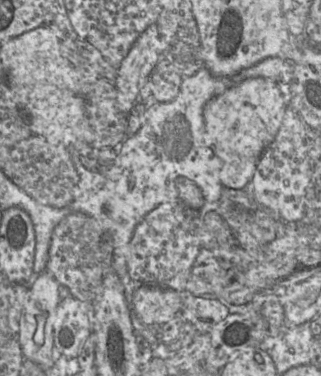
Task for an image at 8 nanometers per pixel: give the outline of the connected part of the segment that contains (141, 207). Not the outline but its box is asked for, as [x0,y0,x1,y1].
[66,57,286,352]

